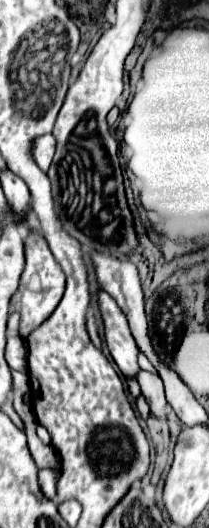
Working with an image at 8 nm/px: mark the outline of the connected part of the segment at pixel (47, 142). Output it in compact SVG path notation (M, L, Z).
M42 135L42 139L36 139L34 159L36 159L38 167L42 167L42 171L48 171L52 157L54 157L54 149L56 149L54 135Z

